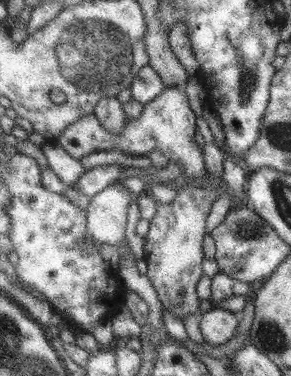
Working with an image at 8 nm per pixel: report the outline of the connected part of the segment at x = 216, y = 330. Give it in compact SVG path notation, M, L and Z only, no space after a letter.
M211 308L200 315L200 333L206 343L225 344L237 330L239 315L224 308Z

